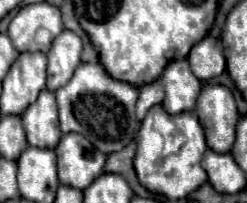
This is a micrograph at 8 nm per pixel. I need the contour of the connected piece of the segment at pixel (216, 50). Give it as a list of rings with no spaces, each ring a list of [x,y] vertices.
[[[204,37],[204,41],[196,43],[188,55],[188,61],[192,65],[192,73],[200,77],[200,81],[208,81],[212,77],[218,77],[226,69],[224,53],[222,53],[222,41],[214,37]]]

